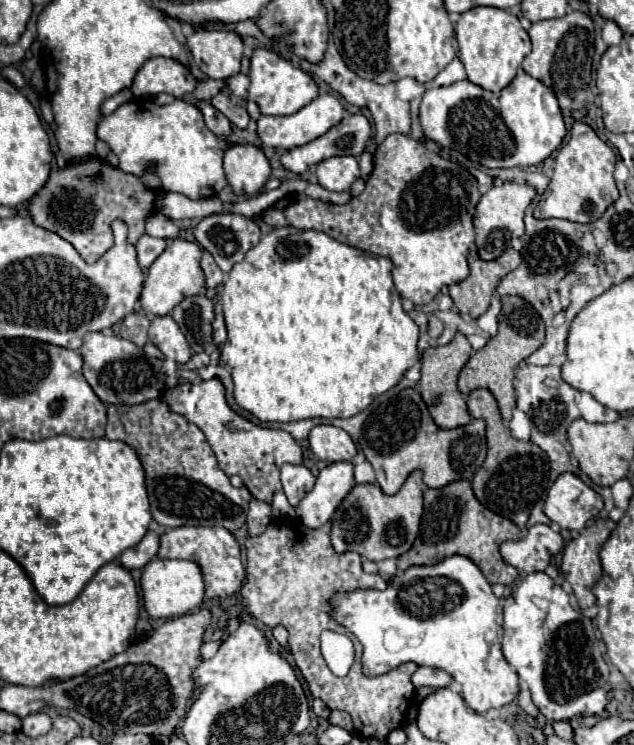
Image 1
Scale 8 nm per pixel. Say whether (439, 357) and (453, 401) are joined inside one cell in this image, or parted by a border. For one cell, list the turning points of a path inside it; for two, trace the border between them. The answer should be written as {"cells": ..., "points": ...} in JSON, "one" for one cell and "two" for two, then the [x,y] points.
{"cells":"one","points":[[450,379]]}

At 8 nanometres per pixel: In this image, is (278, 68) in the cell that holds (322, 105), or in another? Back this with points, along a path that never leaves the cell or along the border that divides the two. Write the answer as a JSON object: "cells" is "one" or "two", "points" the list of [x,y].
{"cells":"two","points":[[262,115],[290,116],[291,114],[296,114],[303,106],[307,106],[309,102],[317,98],[320,91]]}

